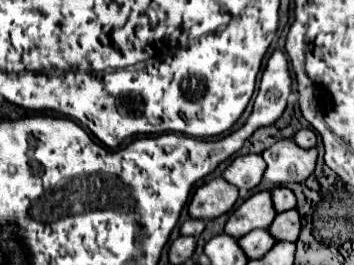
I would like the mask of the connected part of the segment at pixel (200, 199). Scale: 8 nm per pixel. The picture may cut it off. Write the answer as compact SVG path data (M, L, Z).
M222 177L210 179L200 185L188 205L188 215L192 219L216 219L232 209L238 199L238 189L226 183Z

